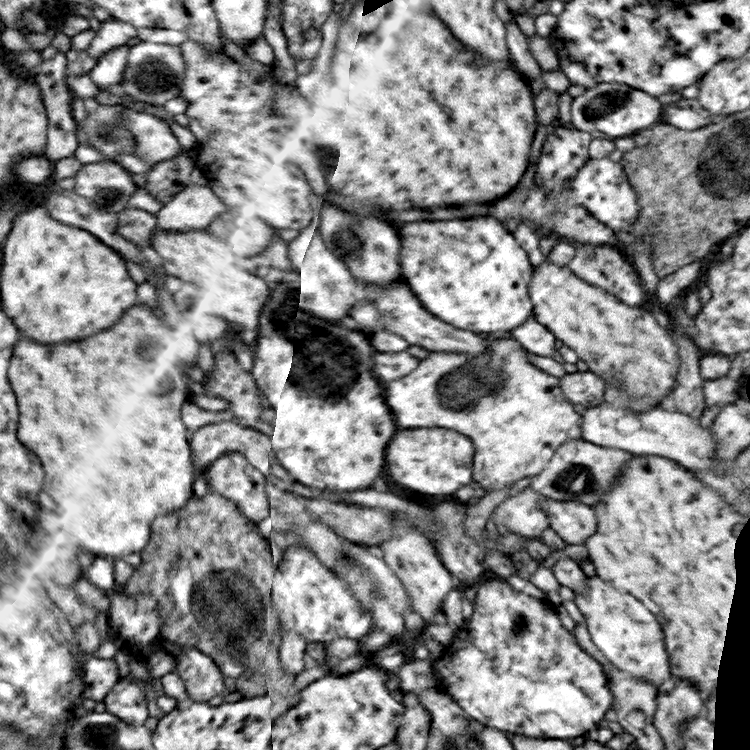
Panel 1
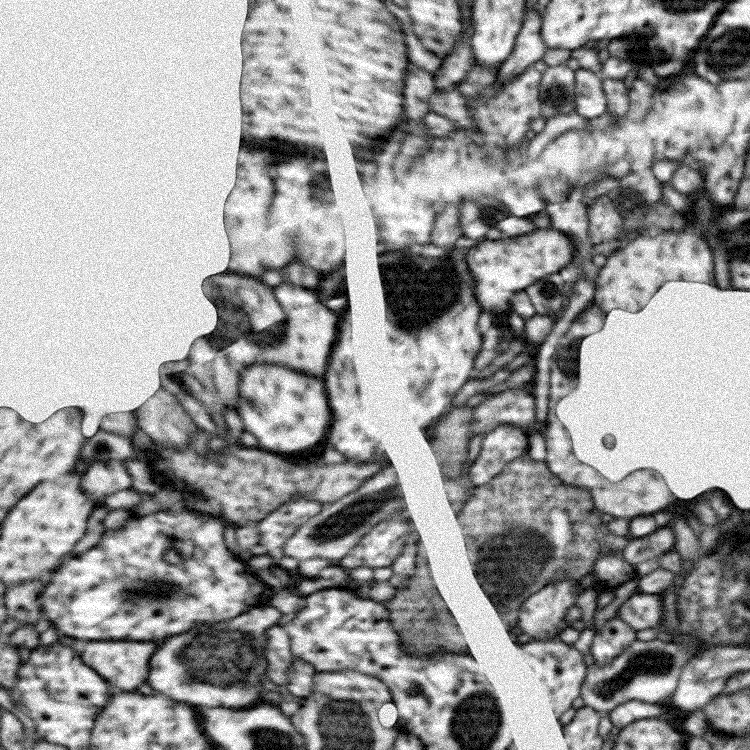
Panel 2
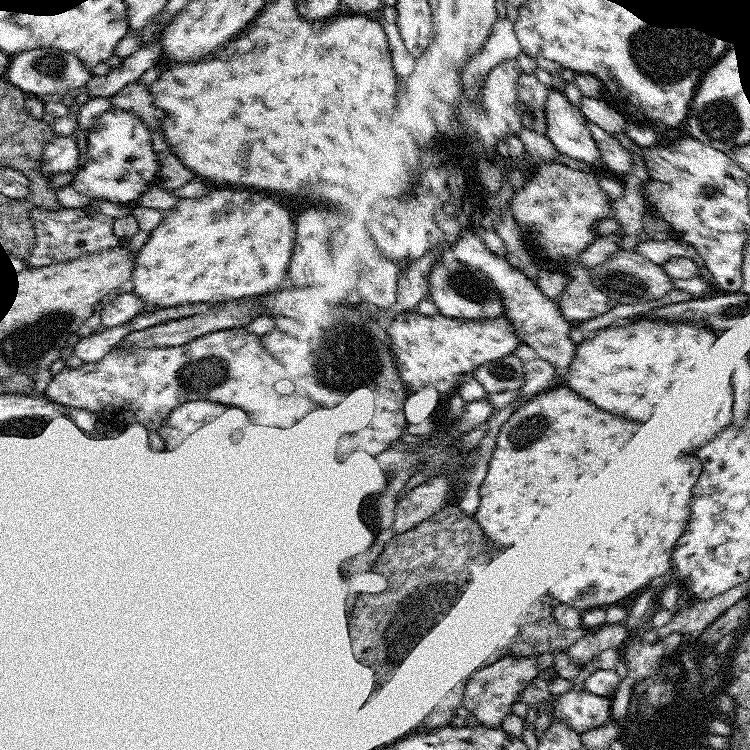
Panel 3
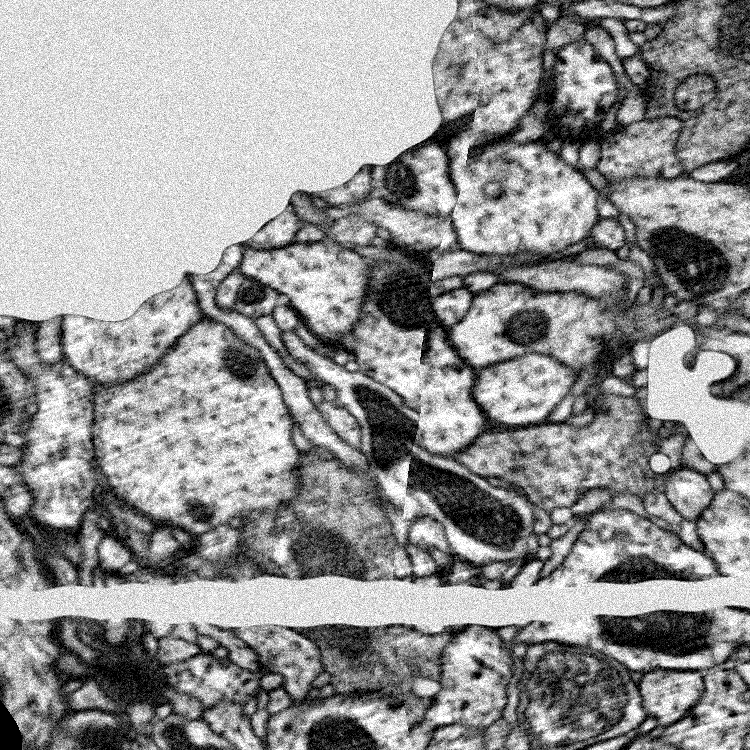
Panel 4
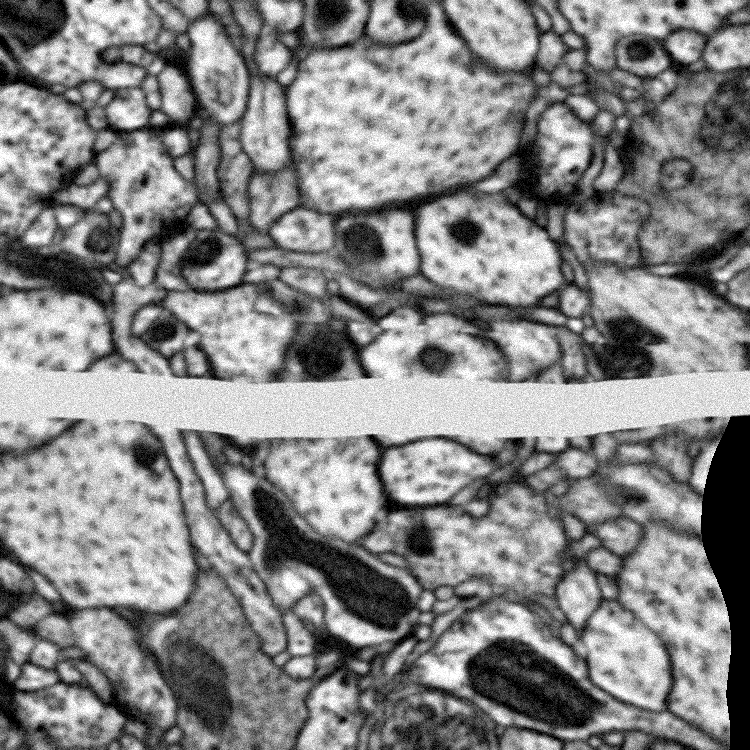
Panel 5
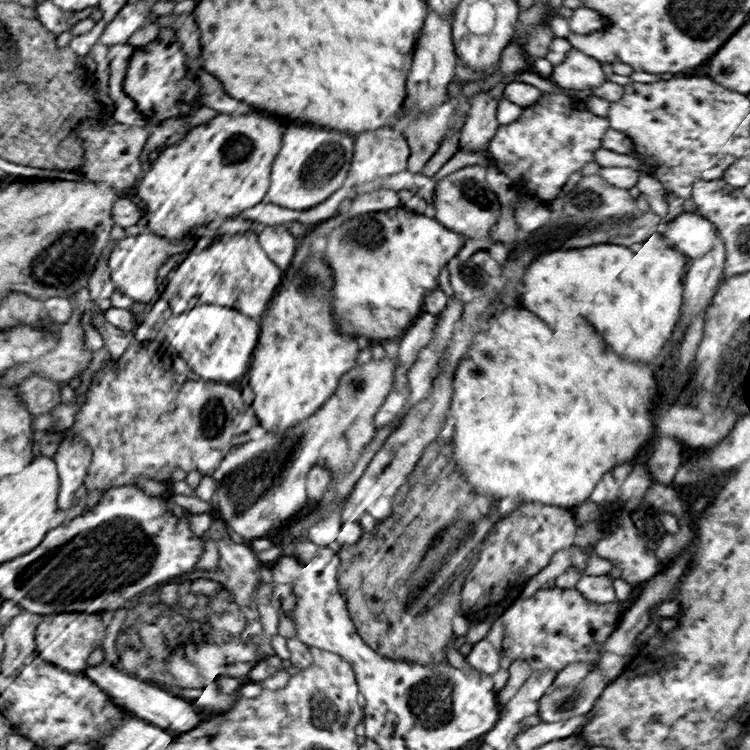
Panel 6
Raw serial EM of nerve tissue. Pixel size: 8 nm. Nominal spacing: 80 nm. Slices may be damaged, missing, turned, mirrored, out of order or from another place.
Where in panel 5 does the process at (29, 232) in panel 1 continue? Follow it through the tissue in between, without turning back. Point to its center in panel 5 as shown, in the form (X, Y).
(25, 347)

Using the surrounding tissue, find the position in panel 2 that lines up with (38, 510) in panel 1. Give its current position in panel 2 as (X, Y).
(714, 493)

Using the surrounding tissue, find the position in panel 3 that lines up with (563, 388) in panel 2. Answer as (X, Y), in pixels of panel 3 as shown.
(510, 451)

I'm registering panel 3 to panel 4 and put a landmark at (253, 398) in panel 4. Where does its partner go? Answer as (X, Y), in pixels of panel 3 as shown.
(514, 467)

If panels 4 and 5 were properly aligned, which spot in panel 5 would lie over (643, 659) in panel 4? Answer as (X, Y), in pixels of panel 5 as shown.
(507, 715)

